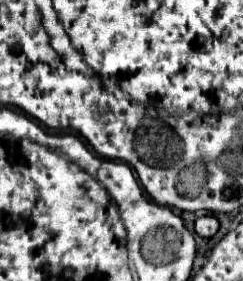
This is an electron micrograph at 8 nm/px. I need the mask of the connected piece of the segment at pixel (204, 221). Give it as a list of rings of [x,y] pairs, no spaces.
[[[202,216],[196,220],[196,234],[212,238],[216,232],[218,232],[218,220],[214,216]]]

